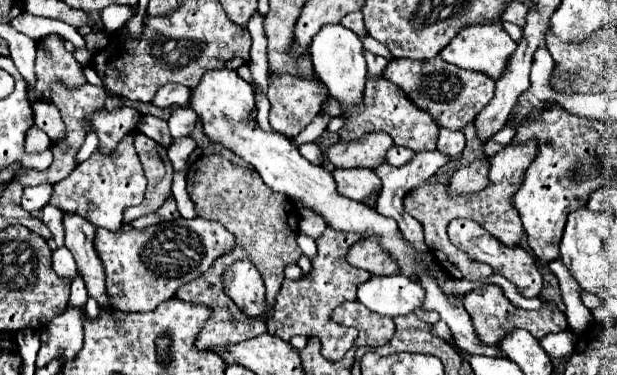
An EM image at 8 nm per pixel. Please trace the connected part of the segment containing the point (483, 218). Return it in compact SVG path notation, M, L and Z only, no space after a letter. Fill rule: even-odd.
M508 144L506 148L496 152L494 156L486 158L490 164L490 170L488 170L488 186L484 190L470 192L470 194L452 194L448 184L428 180L424 186L420 186L404 196L404 212L414 216L422 224L424 234L426 234L426 246L430 250L434 250L434 258L438 258L438 262L442 262L442 268L452 278L458 278L458 280L466 278L470 282L478 282L478 280L490 278L494 274L494 270L490 266L472 262L466 254L456 250L454 244L448 240L446 228L448 228L450 220L454 220L454 218L474 220L482 228L486 228L494 238L504 242L506 246L520 246L526 232L524 232L524 226L522 226L516 210L512 208L510 200L518 192L518 188L524 180L524 172L530 166L530 162L534 160L534 156L536 156L534 144L520 144L520 146Z

